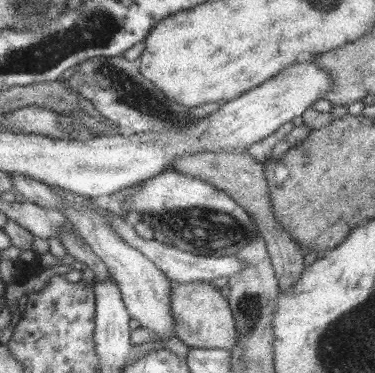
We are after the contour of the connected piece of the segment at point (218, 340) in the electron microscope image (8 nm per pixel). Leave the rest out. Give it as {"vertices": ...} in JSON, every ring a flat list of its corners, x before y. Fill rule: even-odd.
{"vertices":[[196,280,180,284,170,281,170,305,174,318,174,336,188,347,222,348,227,351,238,342,234,320,226,298,222,297,223,290,216,289,206,281]]}

